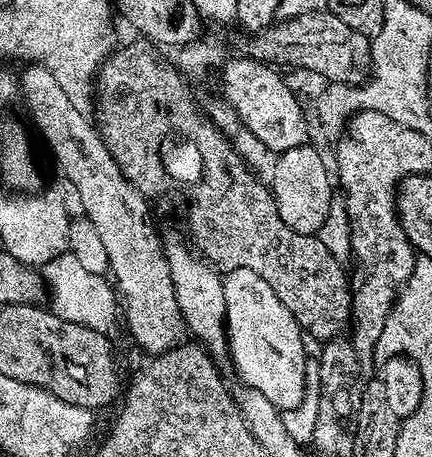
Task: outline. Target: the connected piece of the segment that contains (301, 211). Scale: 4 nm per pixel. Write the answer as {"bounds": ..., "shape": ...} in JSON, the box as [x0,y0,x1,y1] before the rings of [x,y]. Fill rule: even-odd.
{"bounds":[269,144,333,235],"shape":[[[311,144],[287,149],[279,155],[277,169],[269,185],[281,220],[301,235],[316,235],[333,209],[331,182],[333,186],[332,177],[330,180],[322,156],[311,147]]]}

